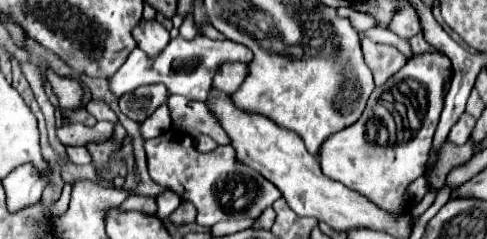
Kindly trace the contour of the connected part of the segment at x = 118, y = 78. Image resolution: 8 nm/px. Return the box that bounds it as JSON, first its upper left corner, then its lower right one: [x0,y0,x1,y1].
[110,35,252,101]

